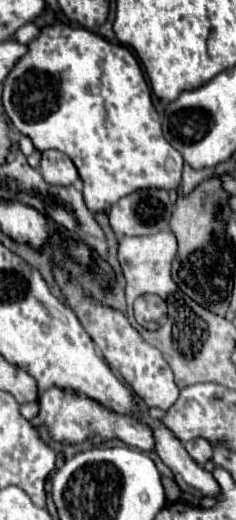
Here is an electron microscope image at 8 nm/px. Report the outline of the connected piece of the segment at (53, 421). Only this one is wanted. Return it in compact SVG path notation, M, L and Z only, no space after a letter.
M50 388L42 394L40 414L32 420L32 424L34 426L44 424L50 430L52 438L58 440L58 442L64 442L64 444L80 444L86 438L98 434L104 440L118 438L124 444L128 444L132 448L138 448L142 452L154 452L154 442L156 442L154 434L152 434L152 428L148 424L138 422L136 418L124 418L122 414L114 414L112 410L94 402L92 398L76 394L72 390L62 390L62 388Z

